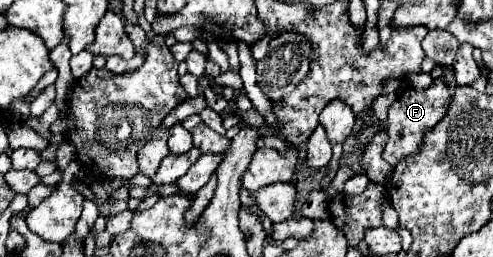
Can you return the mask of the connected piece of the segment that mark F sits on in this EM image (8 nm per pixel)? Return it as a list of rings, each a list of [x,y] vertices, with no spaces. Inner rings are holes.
[[[433,81],[433,85],[425,91],[403,91],[399,95],[399,99],[389,107],[389,117],[387,117],[387,129],[389,129],[389,141],[383,149],[383,157],[385,161],[389,161],[389,165],[397,165],[397,161],[409,157],[411,153],[415,153],[421,145],[423,145],[423,135],[437,125],[437,121],[441,121],[441,117],[447,113],[449,107],[449,87],[443,85],[443,81]]]

